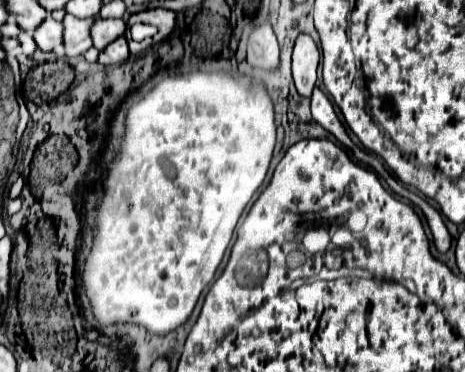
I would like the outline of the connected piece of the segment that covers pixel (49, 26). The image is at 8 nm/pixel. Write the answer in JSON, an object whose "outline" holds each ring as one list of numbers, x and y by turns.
{"outline":[[48,17,34,33,34,39,42,51,54,51,64,45,64,25]]}

